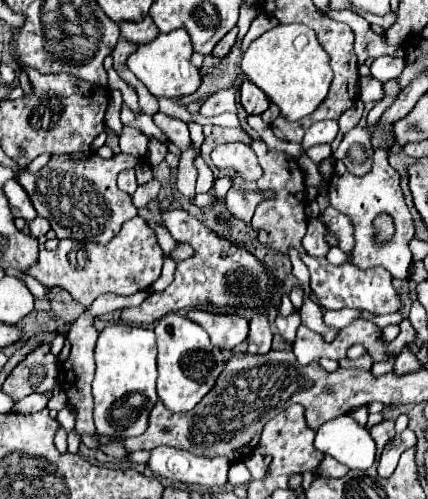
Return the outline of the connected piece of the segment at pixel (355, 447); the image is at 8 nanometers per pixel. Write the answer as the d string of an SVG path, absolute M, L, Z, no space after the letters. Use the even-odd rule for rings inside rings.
M349 415L327 421L315 437L315 447L349 469L369 469L375 463L375 441Z

